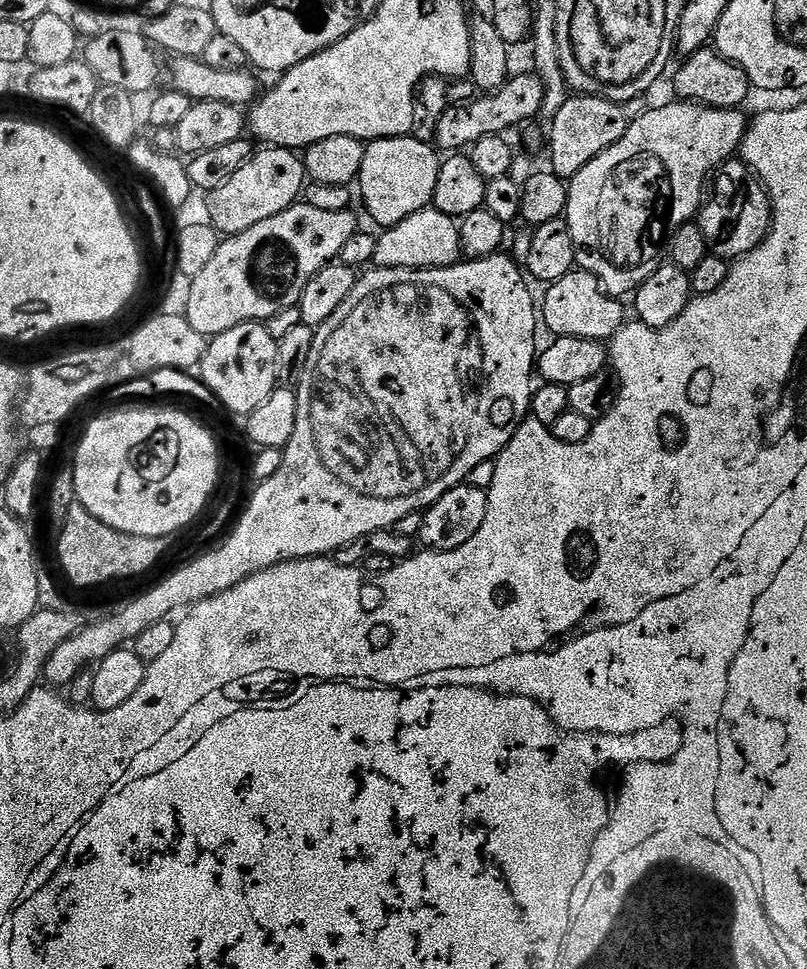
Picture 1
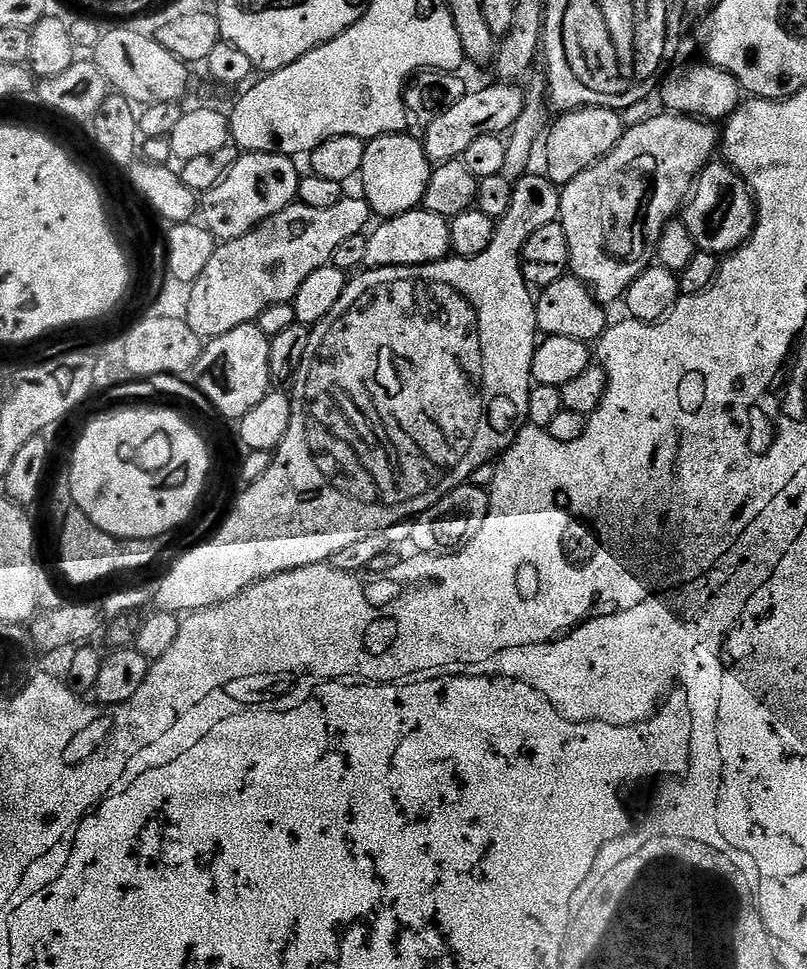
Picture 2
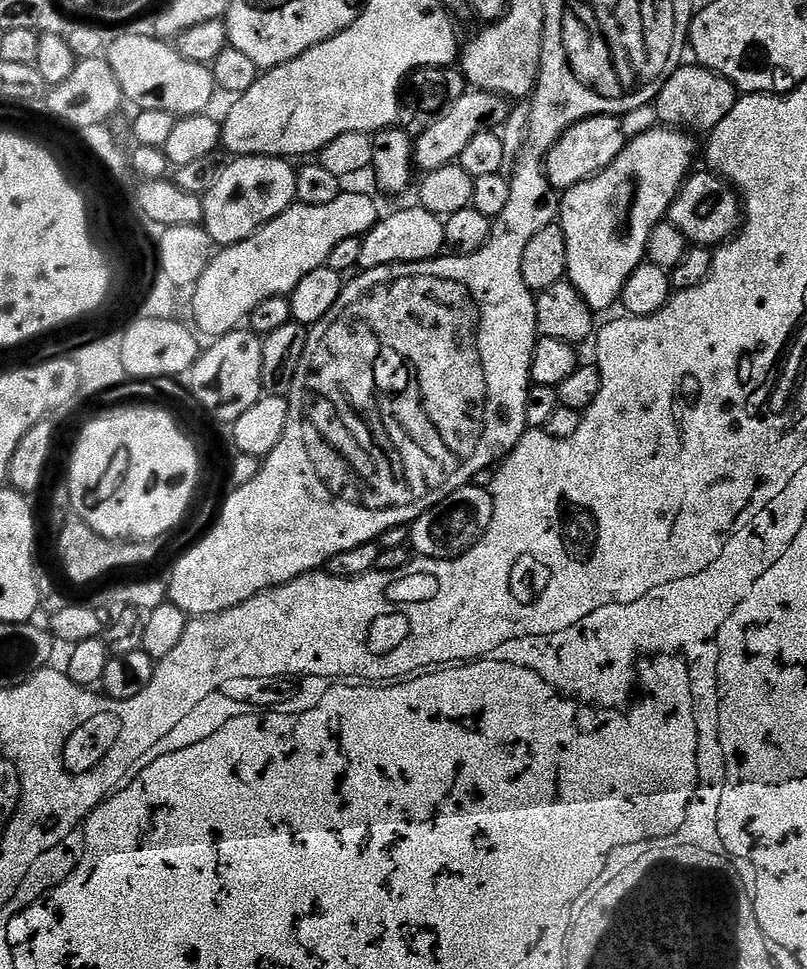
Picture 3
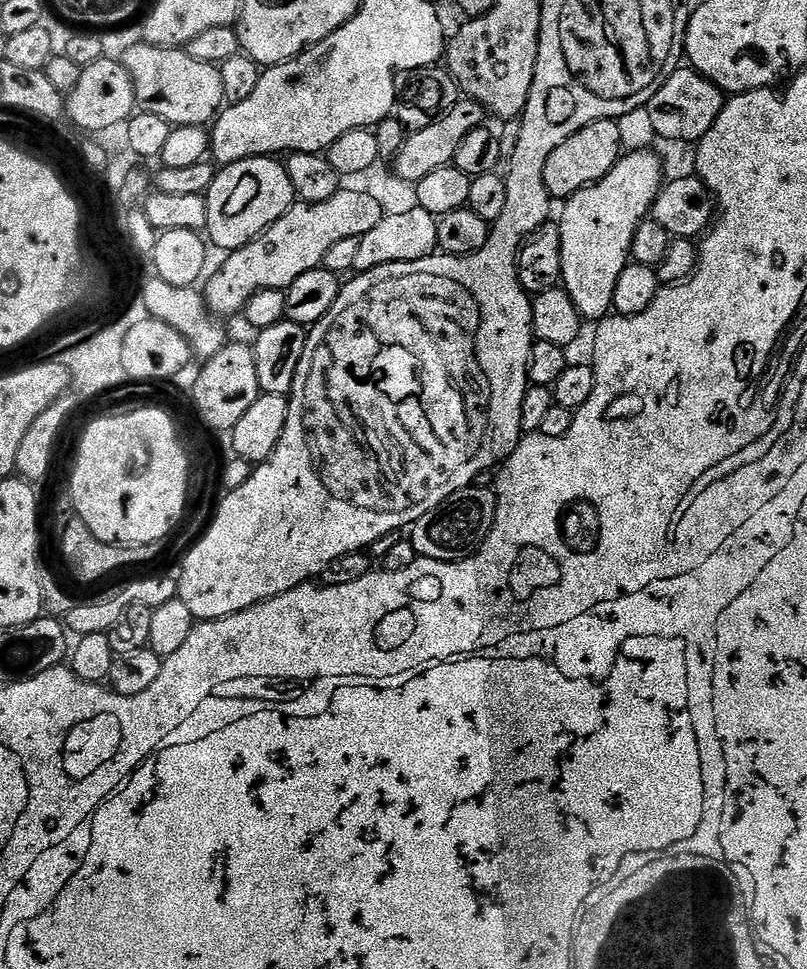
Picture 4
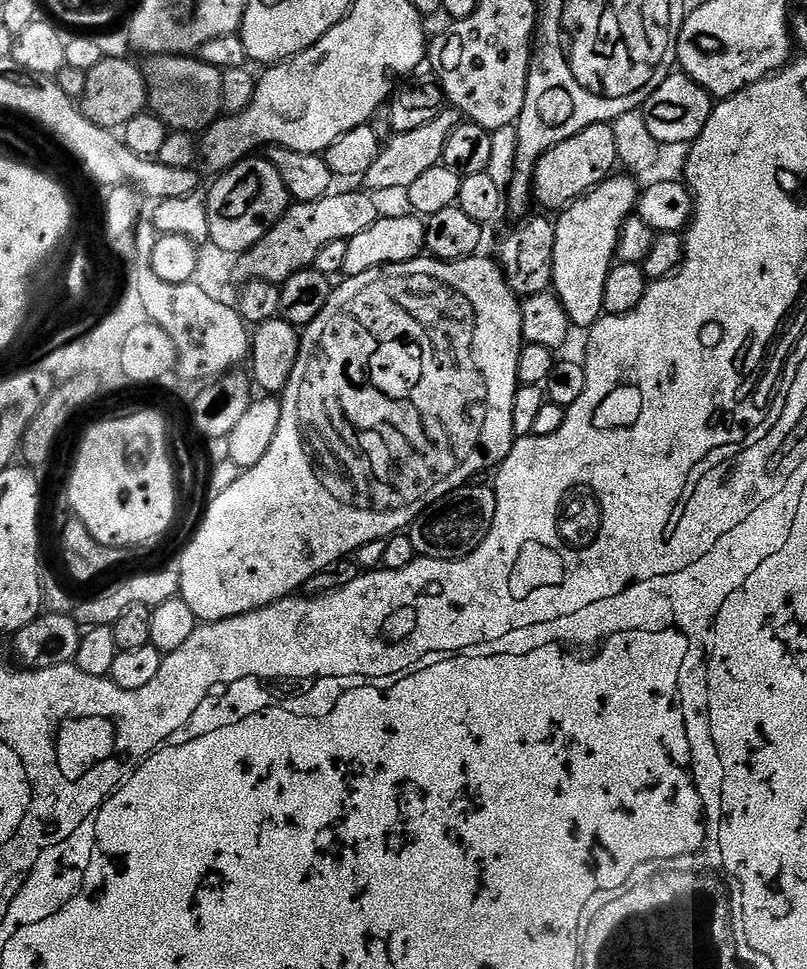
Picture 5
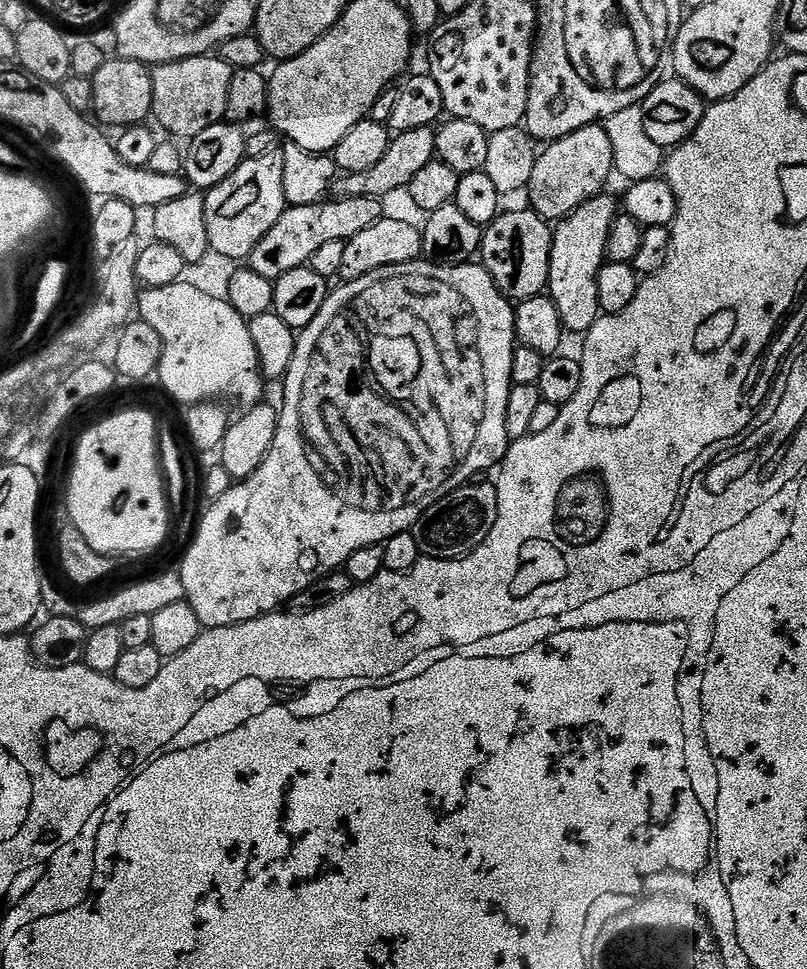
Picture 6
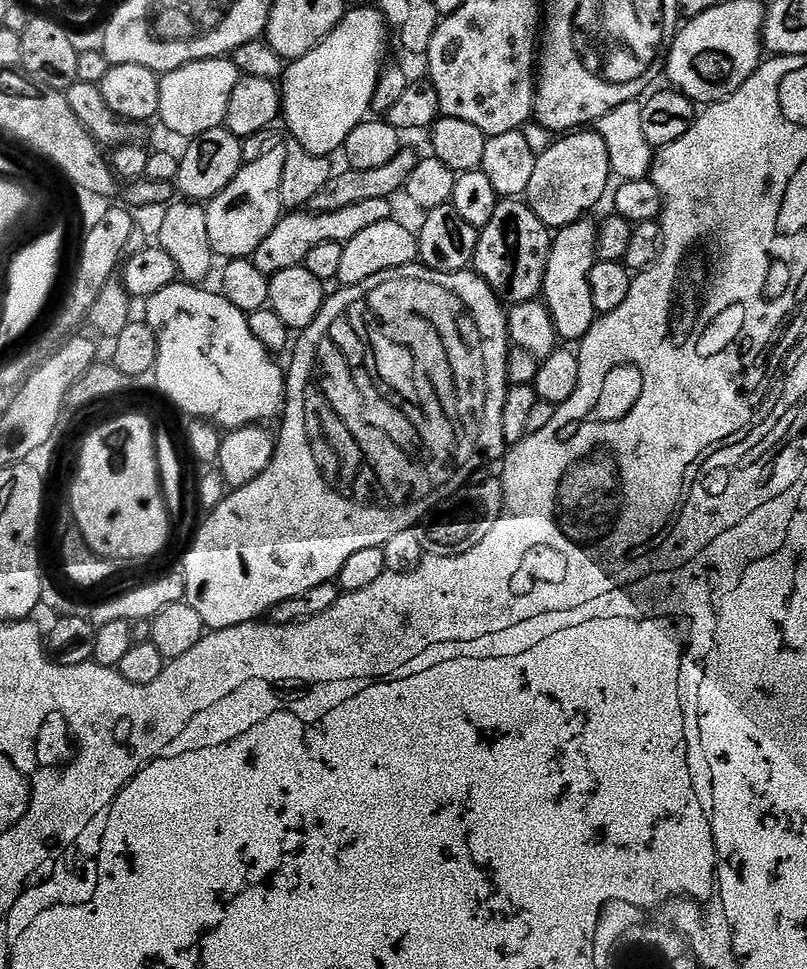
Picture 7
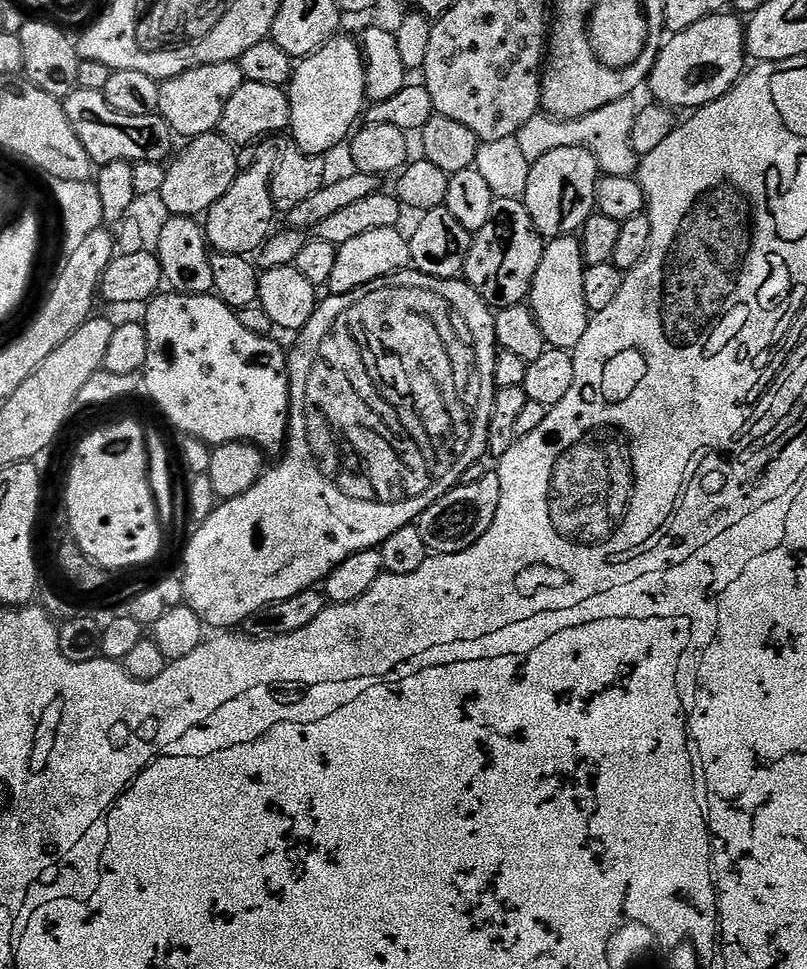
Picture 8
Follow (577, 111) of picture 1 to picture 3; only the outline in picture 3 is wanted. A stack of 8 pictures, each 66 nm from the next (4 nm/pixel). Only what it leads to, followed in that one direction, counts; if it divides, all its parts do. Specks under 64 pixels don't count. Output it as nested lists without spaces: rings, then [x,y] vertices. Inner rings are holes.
[[[591,116],[563,132],[556,144],[547,149],[548,160],[543,161],[544,174],[550,186],[557,190],[567,190],[578,186],[578,182],[589,180],[598,175],[618,154],[622,154],[626,137],[622,130],[622,119],[619,116]]]

